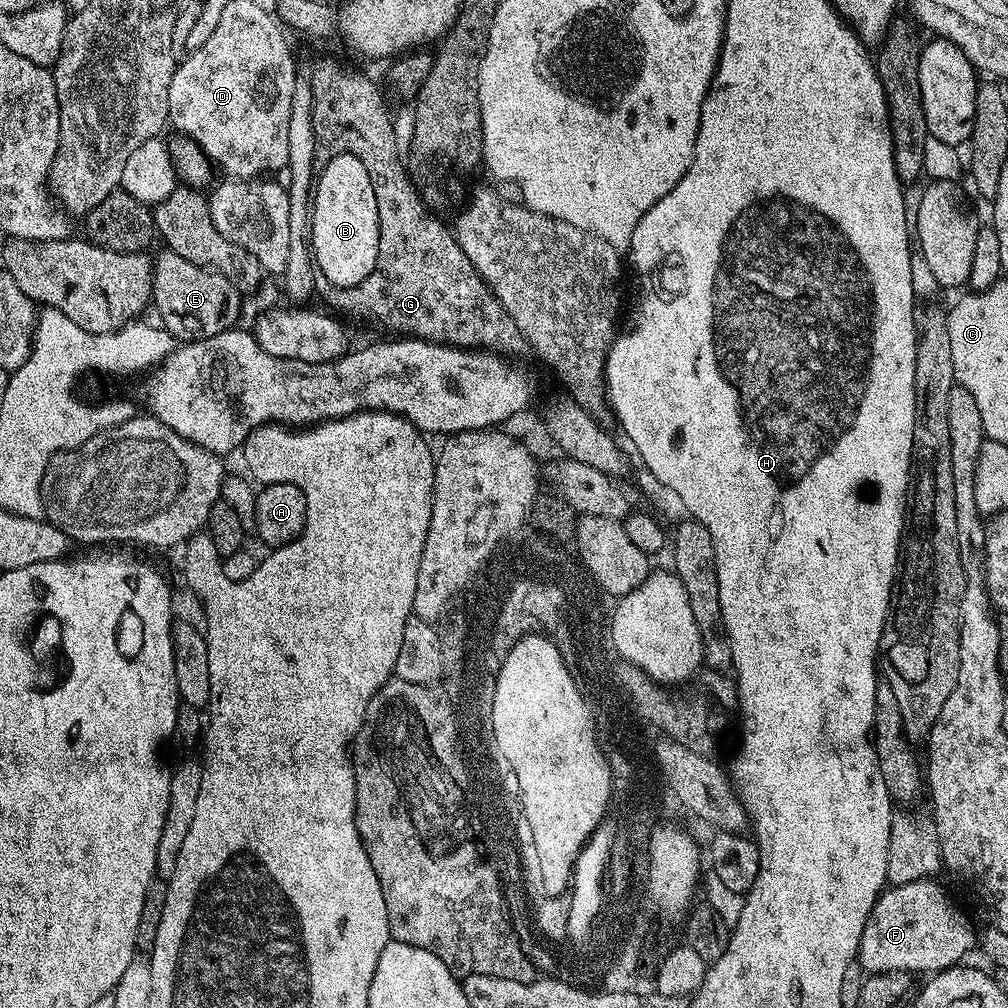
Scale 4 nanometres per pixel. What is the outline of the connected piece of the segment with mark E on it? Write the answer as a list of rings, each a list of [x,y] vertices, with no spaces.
[[[161,250],[155,253],[152,265],[152,304],[160,315],[159,323],[169,337],[177,336],[177,341],[191,342],[214,338],[214,334],[222,334],[227,328],[237,327],[240,316],[240,300],[242,294],[220,272],[211,272],[208,268],[200,268],[194,262],[186,262],[178,254]]]

